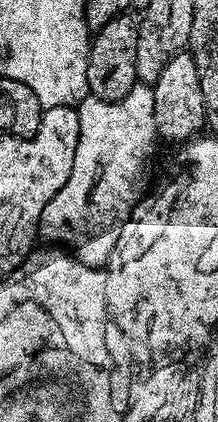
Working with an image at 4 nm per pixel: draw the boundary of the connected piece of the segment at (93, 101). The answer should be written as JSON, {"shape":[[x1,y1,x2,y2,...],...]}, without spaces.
{"shape":[[154,94,138,95,86,95,76,104,80,134,72,174,65,186,54,195,52,202,44,206,44,214,38,223,38,230,43,237,46,235,48,239,55,240,58,243,55,245,69,249,82,264,102,266,109,261,118,241,118,233,131,215,132,205,139,199,138,179,142,176,142,167,145,166,146,159,154,148,154,140,156,141,158,127,154,121,154,107,159,97]]}

